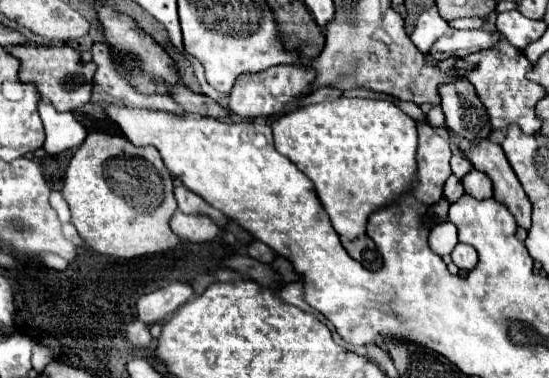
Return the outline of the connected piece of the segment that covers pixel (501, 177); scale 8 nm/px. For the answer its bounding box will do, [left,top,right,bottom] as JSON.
[449,131,531,229]

